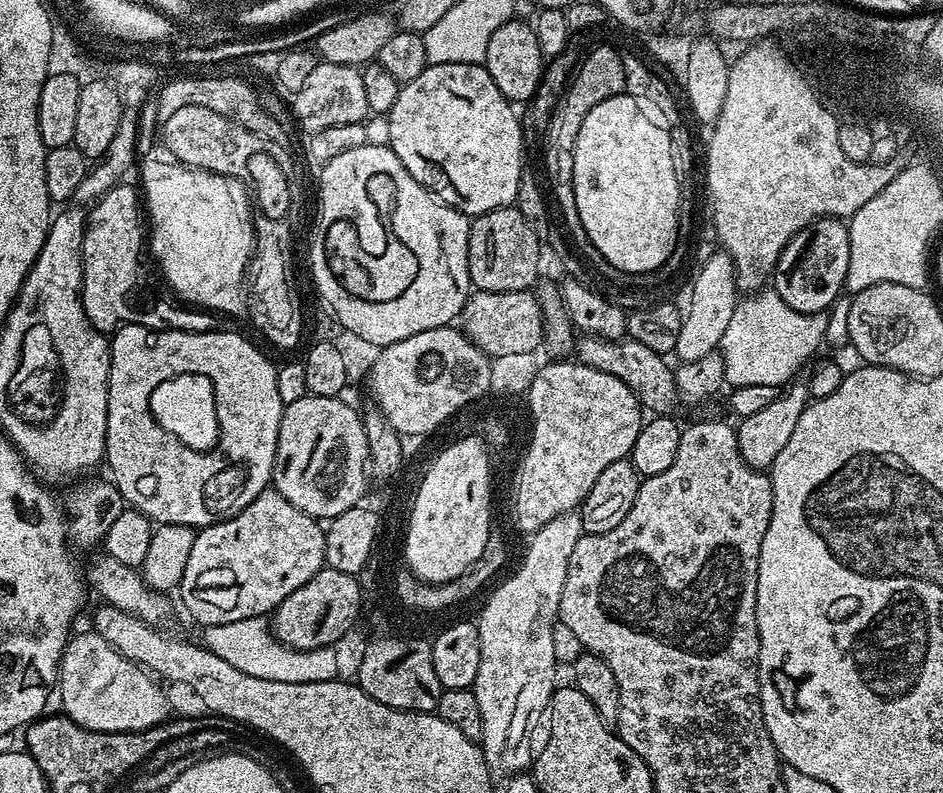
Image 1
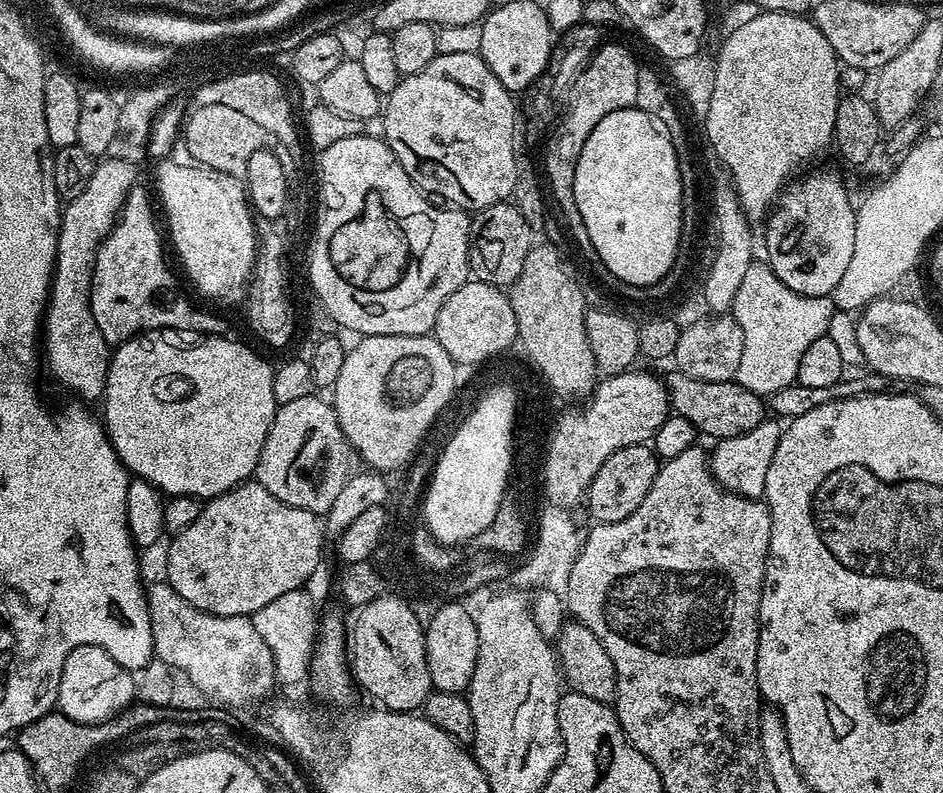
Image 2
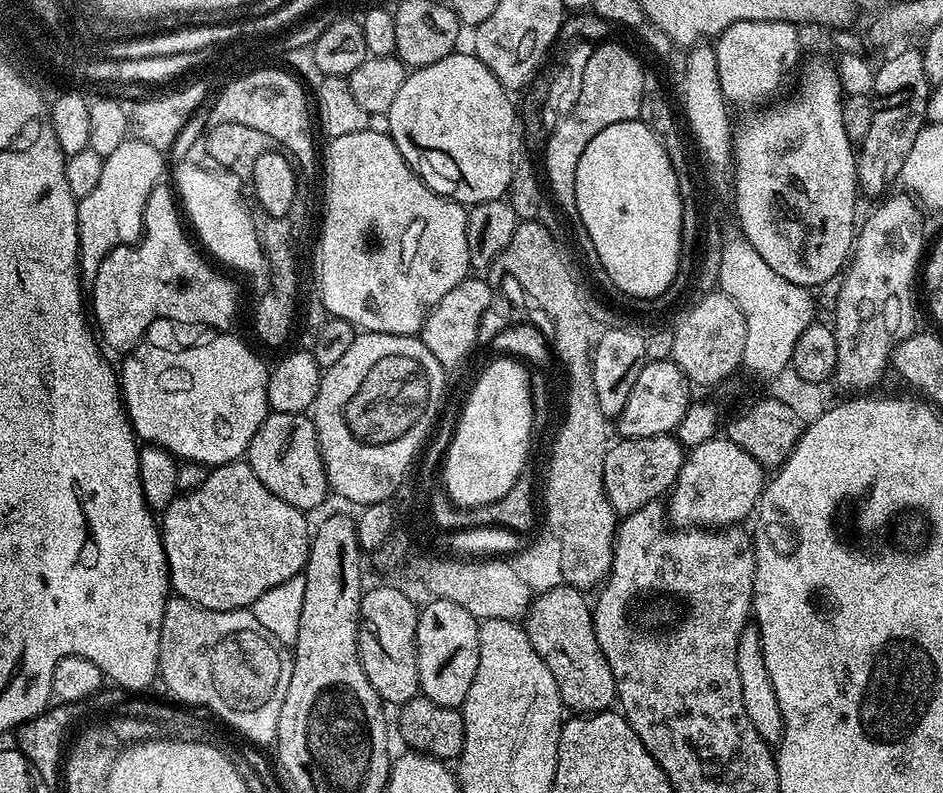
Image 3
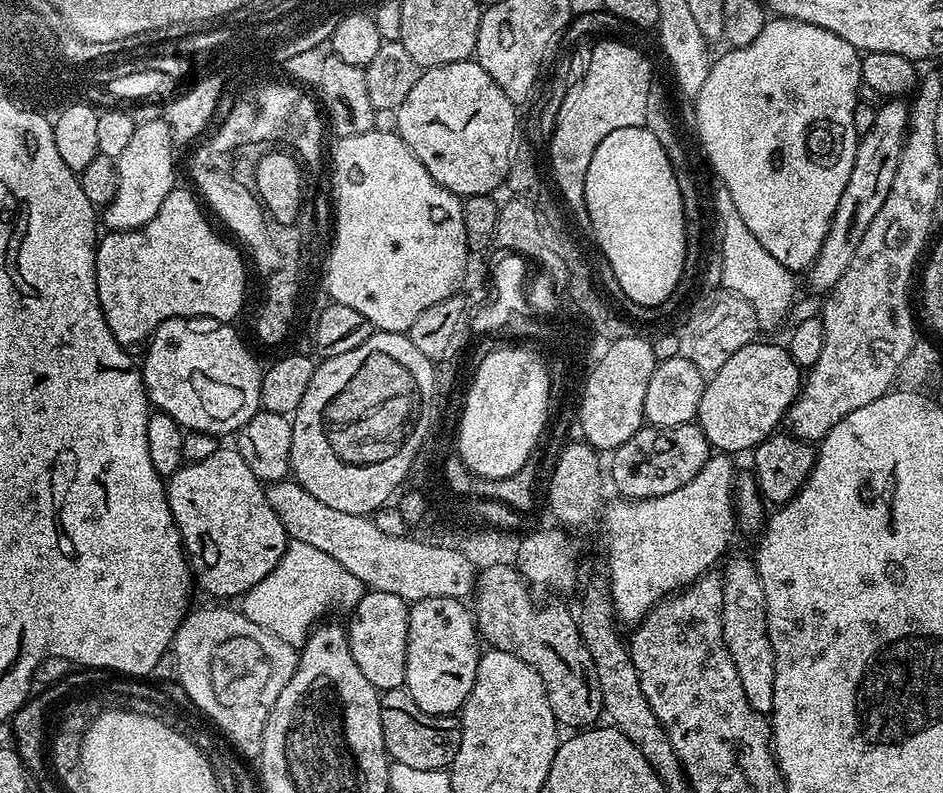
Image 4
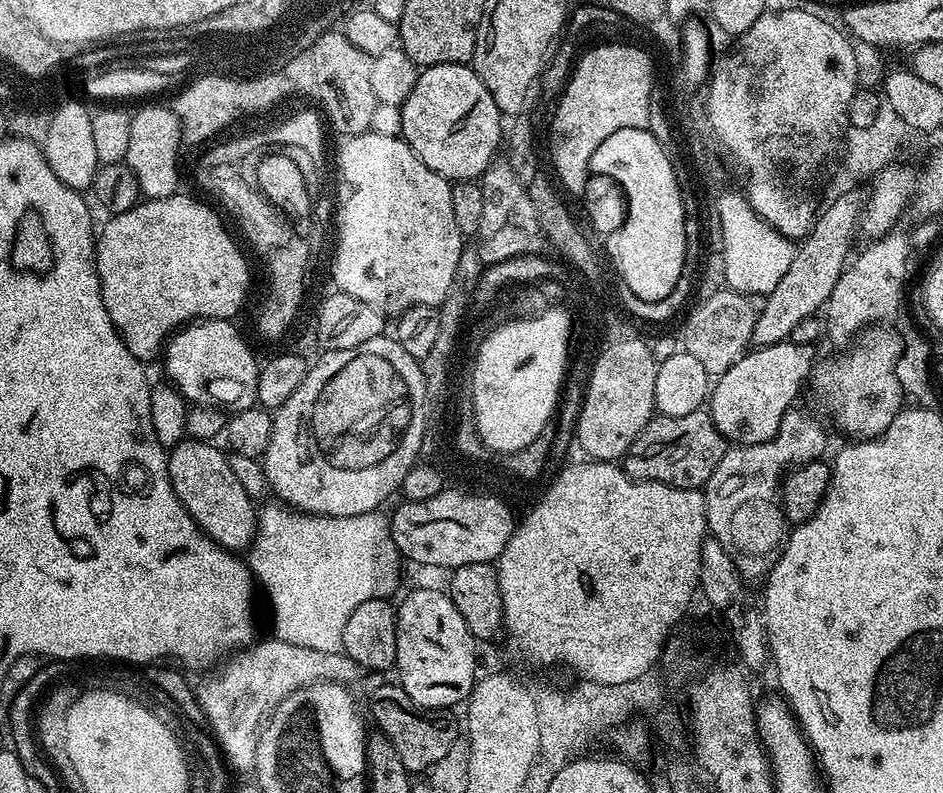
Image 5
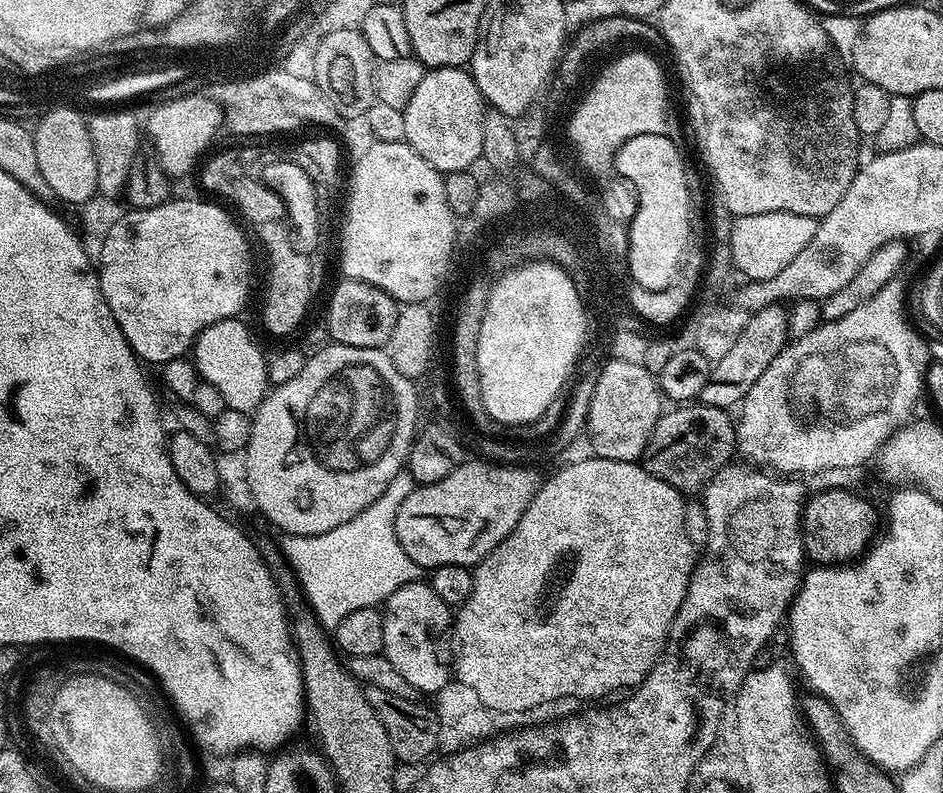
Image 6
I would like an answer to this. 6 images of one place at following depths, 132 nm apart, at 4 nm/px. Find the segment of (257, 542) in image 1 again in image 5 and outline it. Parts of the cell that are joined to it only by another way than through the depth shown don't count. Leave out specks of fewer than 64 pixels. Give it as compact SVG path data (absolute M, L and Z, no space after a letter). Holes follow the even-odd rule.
M185 438L175 444L168 452L168 477L174 494L186 506L194 522L221 548L239 553L252 543L256 532L256 513L258 511L253 497L242 490L242 482L230 470L227 455L216 449L212 442ZM241 548L241 549L240 549Z

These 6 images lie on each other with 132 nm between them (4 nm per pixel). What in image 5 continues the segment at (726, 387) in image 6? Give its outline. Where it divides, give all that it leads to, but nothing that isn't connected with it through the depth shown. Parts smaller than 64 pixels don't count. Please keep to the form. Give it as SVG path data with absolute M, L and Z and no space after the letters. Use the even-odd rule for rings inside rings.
M855 190L829 203L825 212L823 209L819 213L807 236L799 241L786 274L782 274L778 286L774 286L774 290L763 297L763 306L759 307L754 324L753 345L762 347L789 339L799 322L815 315L827 304L830 294L834 294L838 278L849 263L848 247L851 246L856 232L858 236L858 229L862 224L866 200L860 194Z

